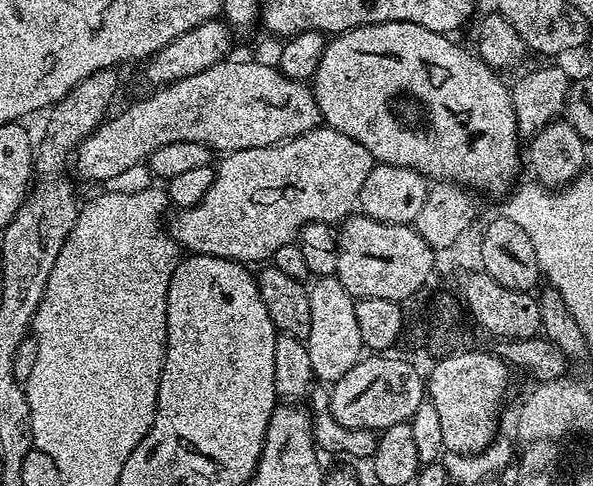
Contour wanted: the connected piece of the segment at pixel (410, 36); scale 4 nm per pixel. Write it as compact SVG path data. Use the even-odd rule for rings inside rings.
M384 21L374 25L360 25L354 29L349 29L345 33L336 34L326 44L323 51L323 59L319 59L319 67L315 75L311 78L311 88L313 98L321 112L321 120L328 128L339 131L343 135L351 135L355 143L363 143L367 151L371 151L374 162L382 165L394 165L395 167L407 167L419 171L430 182L452 181L455 185L460 185L470 191L482 189L485 193L490 193L493 197L504 198L506 194L514 188L513 180L517 177L517 172L523 169L523 149L517 146L519 134L517 131L517 120L513 110L513 95L508 84L504 85L496 70L487 67L476 52L464 49L461 45L453 42L452 36L427 31L427 27L419 27L419 23L403 23L402 21Z

